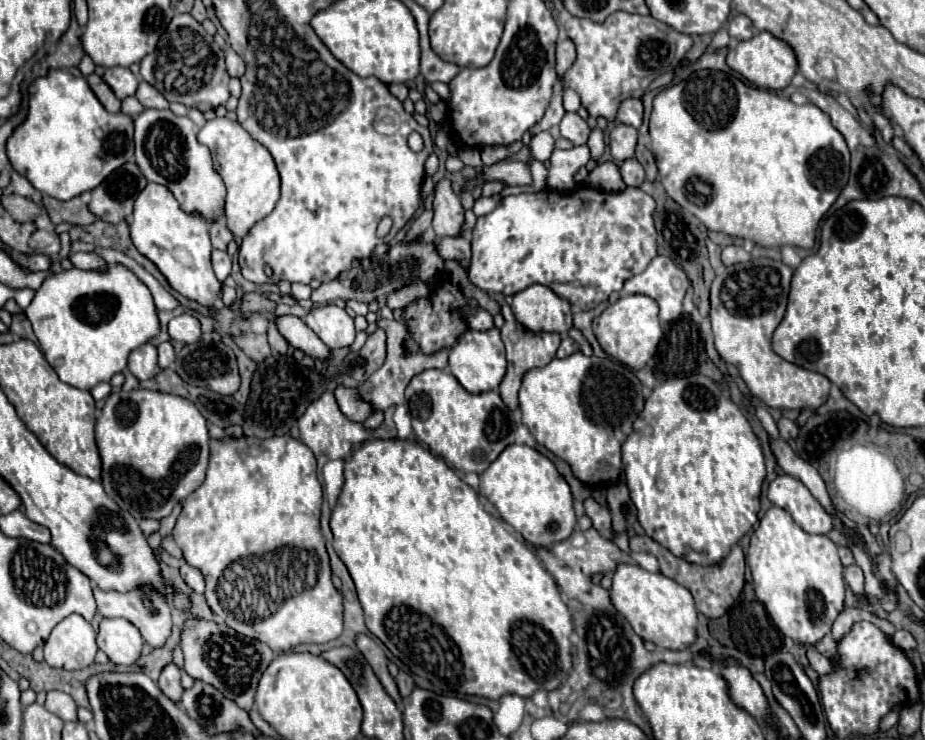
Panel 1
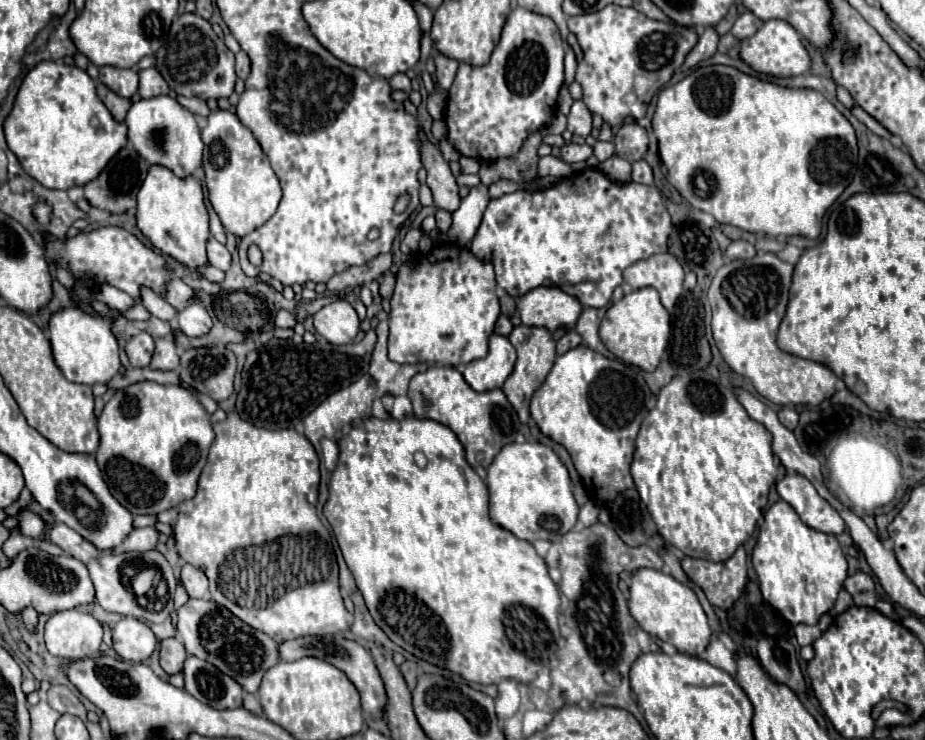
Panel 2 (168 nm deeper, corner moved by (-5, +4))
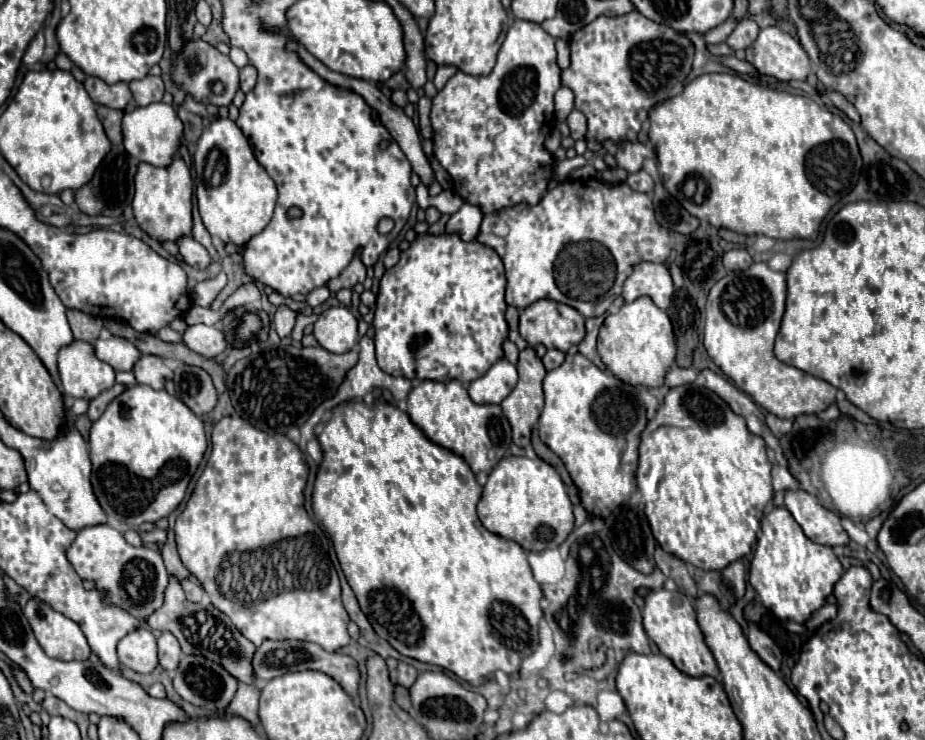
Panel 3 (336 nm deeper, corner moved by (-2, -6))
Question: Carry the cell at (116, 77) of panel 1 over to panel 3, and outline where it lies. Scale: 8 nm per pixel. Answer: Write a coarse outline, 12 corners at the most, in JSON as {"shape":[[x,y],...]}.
{"shape":[[85,78],[93,102],[125,110],[131,90],[125,82]]}

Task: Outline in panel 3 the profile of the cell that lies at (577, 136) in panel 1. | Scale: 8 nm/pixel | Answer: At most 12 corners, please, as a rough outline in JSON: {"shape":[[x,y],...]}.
{"shape":[[579,110],[567,116],[573,140],[585,138],[587,120]]}

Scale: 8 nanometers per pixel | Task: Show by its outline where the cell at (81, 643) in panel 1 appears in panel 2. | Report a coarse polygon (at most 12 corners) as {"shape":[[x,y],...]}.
{"shape":[[88,612],[48,618],[52,656],[82,660],[98,652],[102,626]]}

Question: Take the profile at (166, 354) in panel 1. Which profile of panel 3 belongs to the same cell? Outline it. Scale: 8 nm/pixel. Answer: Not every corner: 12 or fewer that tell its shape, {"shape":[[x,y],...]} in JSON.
{"shape":[[143,354],[133,366],[139,384],[161,390],[173,370]]}

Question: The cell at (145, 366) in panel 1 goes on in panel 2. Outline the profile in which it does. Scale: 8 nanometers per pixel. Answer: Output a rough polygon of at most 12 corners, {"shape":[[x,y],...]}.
{"shape":[[140,332],[126,342],[134,368],[150,366],[154,340]]}

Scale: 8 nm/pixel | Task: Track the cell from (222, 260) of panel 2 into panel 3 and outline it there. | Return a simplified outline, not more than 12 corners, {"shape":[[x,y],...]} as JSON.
{"shape":[[191,236],[179,238],[179,254],[193,268],[207,268],[211,258]]}

